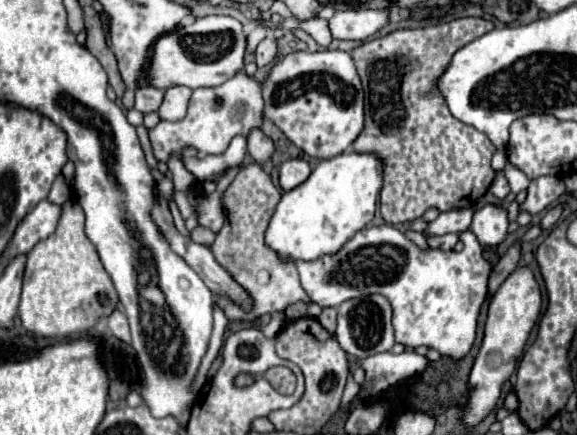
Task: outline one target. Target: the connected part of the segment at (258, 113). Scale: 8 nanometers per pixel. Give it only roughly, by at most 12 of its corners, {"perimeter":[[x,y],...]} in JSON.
{"perimeter":[[238,72],[196,88],[188,114],[150,130],[156,160],[222,154],[264,118],[262,84]]}

